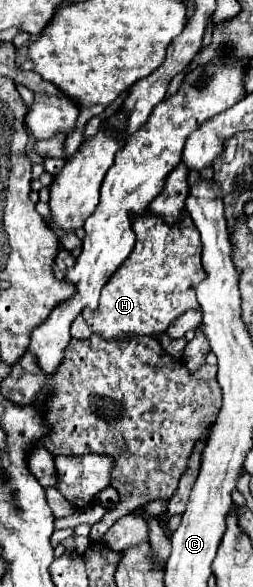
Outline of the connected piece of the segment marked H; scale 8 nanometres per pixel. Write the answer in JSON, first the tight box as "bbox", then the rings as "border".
{"bbox":[85,212,206,340],"border":[[[151,212],[133,216],[131,222],[137,244],[131,256],[119,266],[119,272],[105,284],[97,310],[85,318],[91,332],[107,340],[119,340],[125,332],[149,336],[165,332],[177,316],[199,308],[195,287],[206,277],[201,263],[200,234],[191,216],[183,212],[183,220],[179,220],[175,228],[163,224],[163,220],[151,216]]]}

